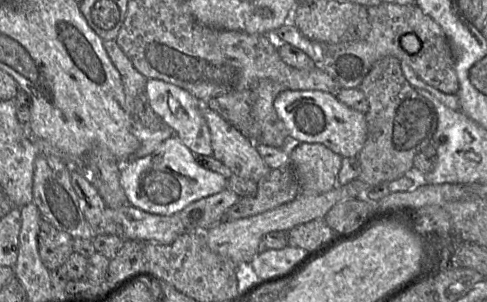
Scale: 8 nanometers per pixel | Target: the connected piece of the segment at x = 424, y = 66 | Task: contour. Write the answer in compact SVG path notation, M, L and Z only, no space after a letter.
M382 2L379 6L368 8L370 32L368 36L355 42L319 42L323 60L317 67L330 75L342 89L359 88L373 65L379 60L392 56L409 65L417 76L428 85L446 94L457 94L459 81L455 70L455 52L441 26L426 15L417 4L398 5Z

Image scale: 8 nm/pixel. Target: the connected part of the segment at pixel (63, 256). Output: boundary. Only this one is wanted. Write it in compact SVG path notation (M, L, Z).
M40 216L38 252L44 266L52 271L63 265L73 252L74 239Z

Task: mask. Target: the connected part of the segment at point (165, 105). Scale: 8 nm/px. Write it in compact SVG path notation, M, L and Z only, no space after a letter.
M148 79L144 91L152 110L173 130L175 135L195 155L213 154L207 122L202 114L205 104L186 90L158 79Z

